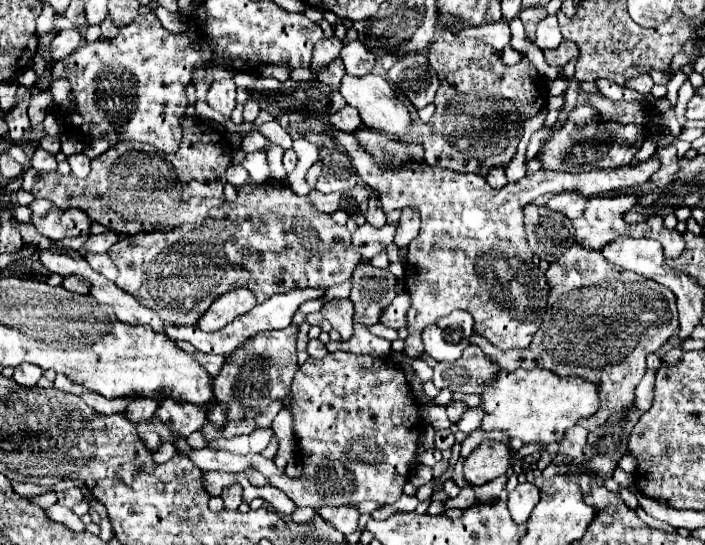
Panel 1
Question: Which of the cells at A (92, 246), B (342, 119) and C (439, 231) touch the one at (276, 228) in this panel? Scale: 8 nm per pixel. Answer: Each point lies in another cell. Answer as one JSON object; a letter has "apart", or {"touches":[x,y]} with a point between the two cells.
{"A":{"touches":[113,244]},"B":"apart","C":"apart"}

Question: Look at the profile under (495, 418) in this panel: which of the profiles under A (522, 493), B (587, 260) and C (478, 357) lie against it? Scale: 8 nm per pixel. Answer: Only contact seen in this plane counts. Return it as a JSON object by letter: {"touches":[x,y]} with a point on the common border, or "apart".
{"A":"apart","B":{"touches":[562,376]},"C":{"touches":[491,383]}}

